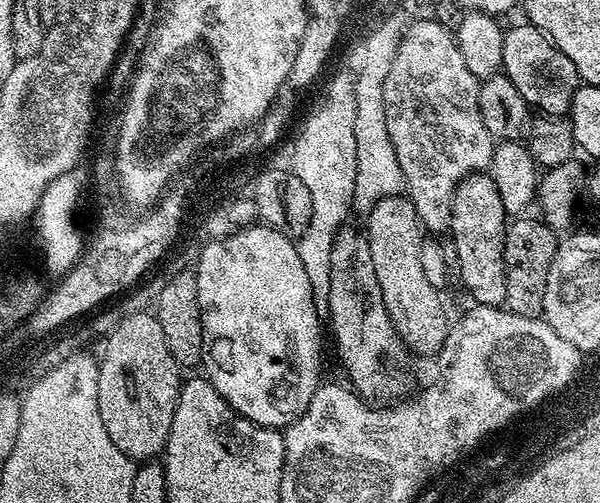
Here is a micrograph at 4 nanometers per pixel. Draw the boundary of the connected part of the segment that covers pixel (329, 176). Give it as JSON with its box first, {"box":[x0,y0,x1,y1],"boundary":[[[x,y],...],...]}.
{"box":[290,72,357,318],"boundary":[[[349,72],[339,73],[327,85],[327,94],[323,102],[307,117],[307,122],[299,129],[295,137],[295,150],[291,153],[290,168],[297,178],[309,189],[312,200],[312,217],[306,228],[299,233],[297,244],[301,263],[305,267],[305,276],[309,278],[309,287],[313,291],[313,307],[317,307],[320,318],[329,318],[329,262],[333,251],[333,239],[337,230],[344,228],[347,216],[353,213],[355,184],[357,183],[357,138],[353,127],[357,120],[357,95],[355,79]]]}

